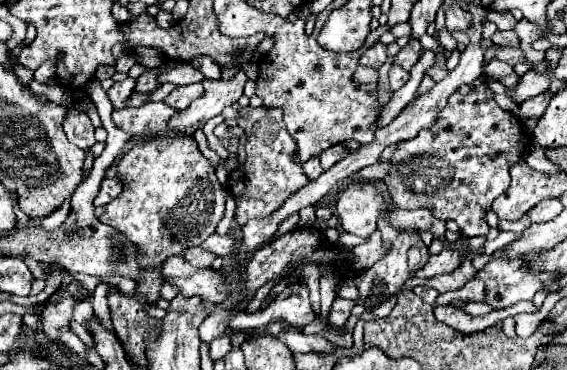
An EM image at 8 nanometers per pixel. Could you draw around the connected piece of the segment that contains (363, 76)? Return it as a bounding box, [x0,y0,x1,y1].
[354,65,378,83]

